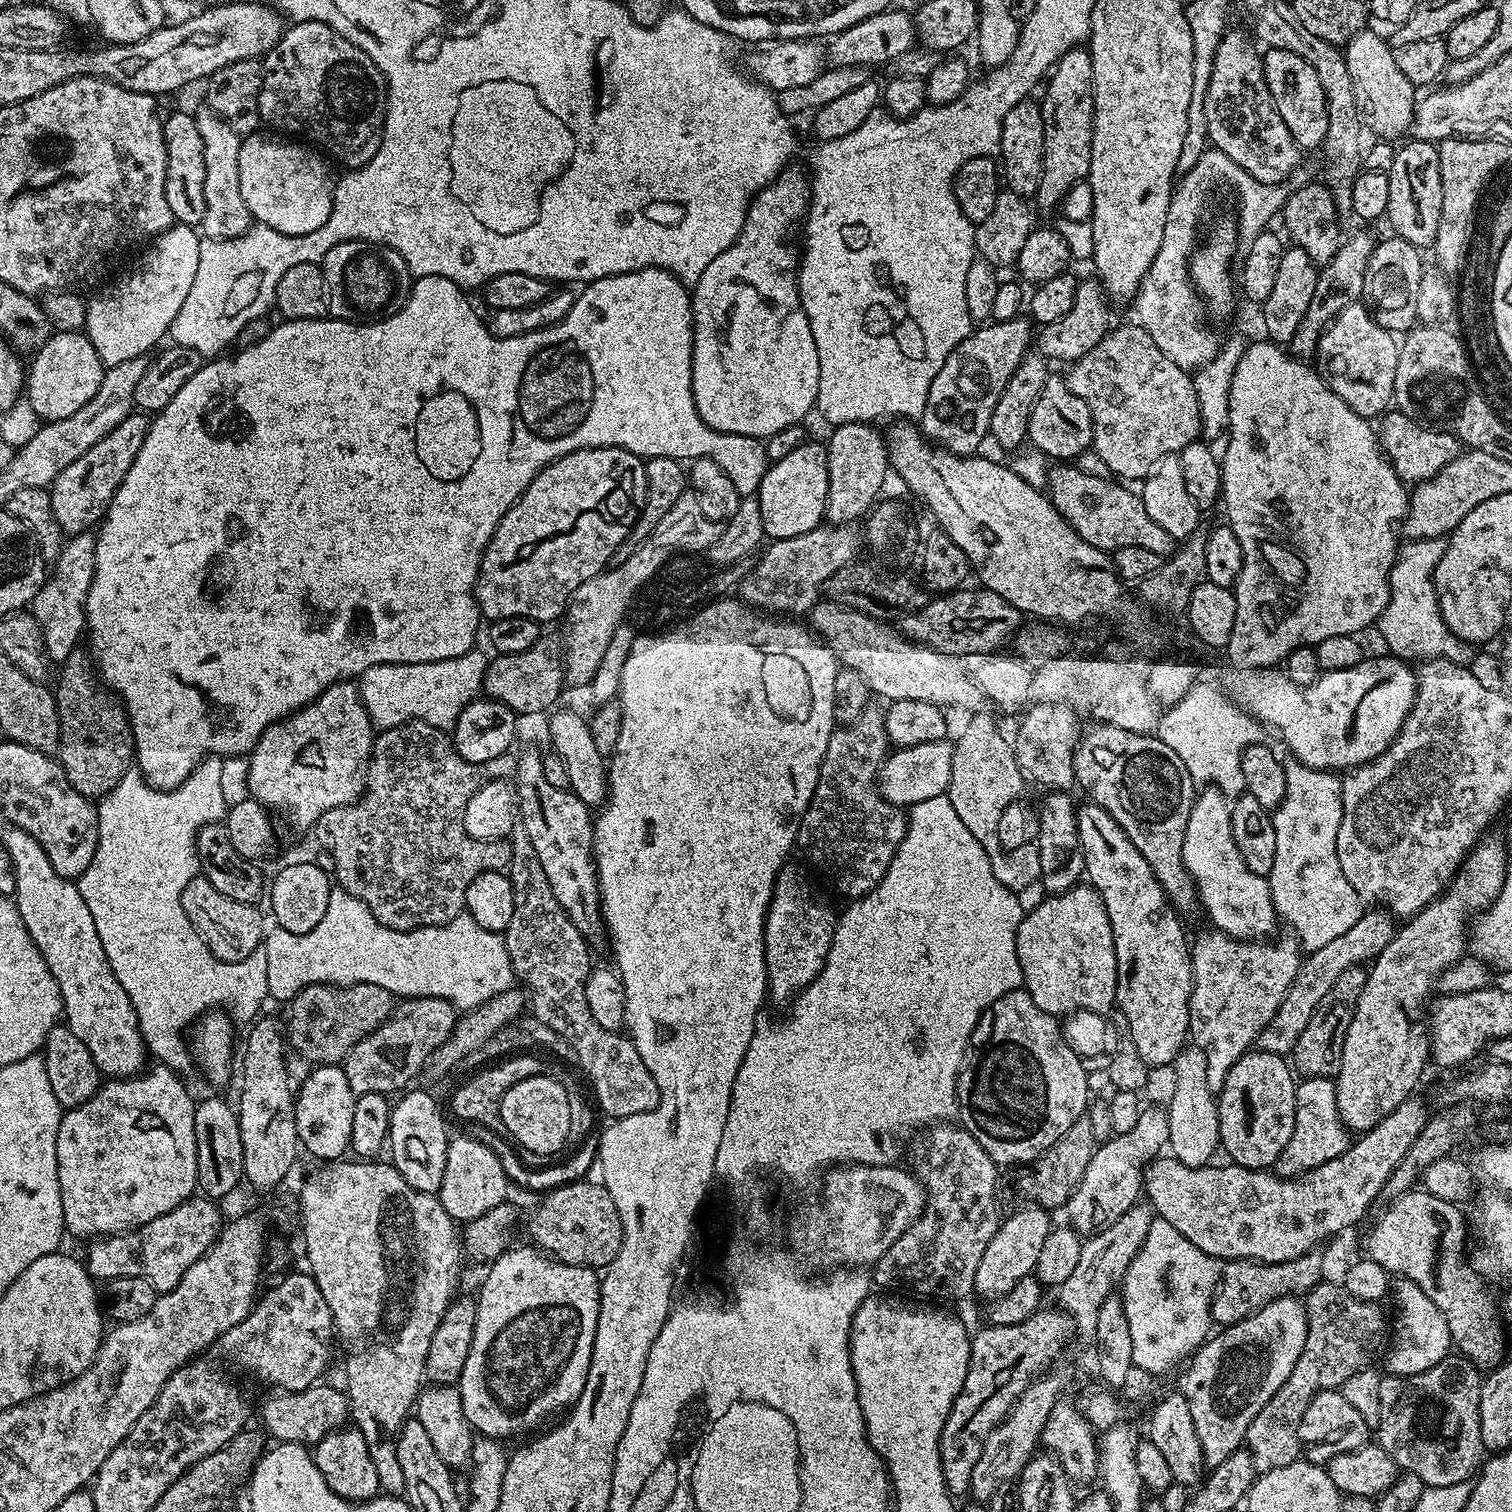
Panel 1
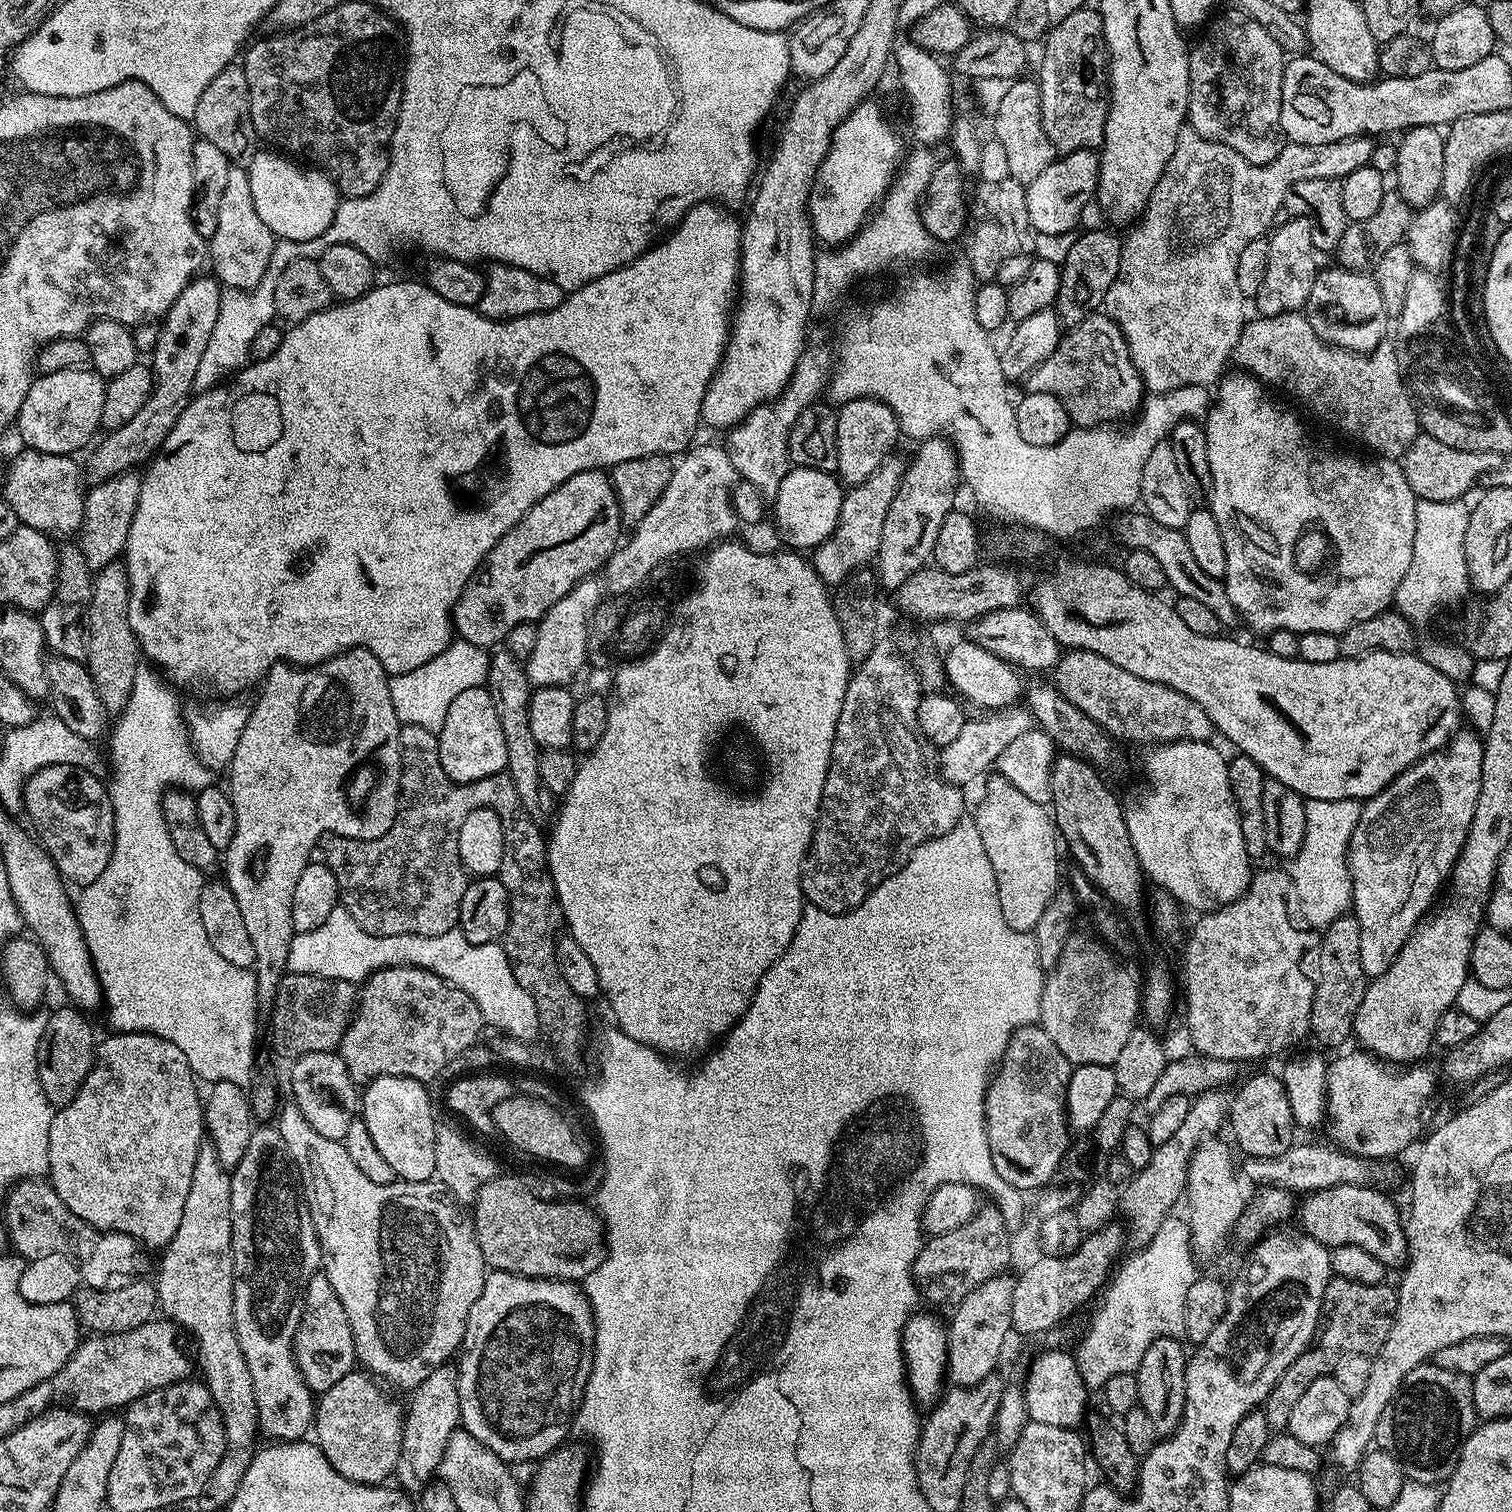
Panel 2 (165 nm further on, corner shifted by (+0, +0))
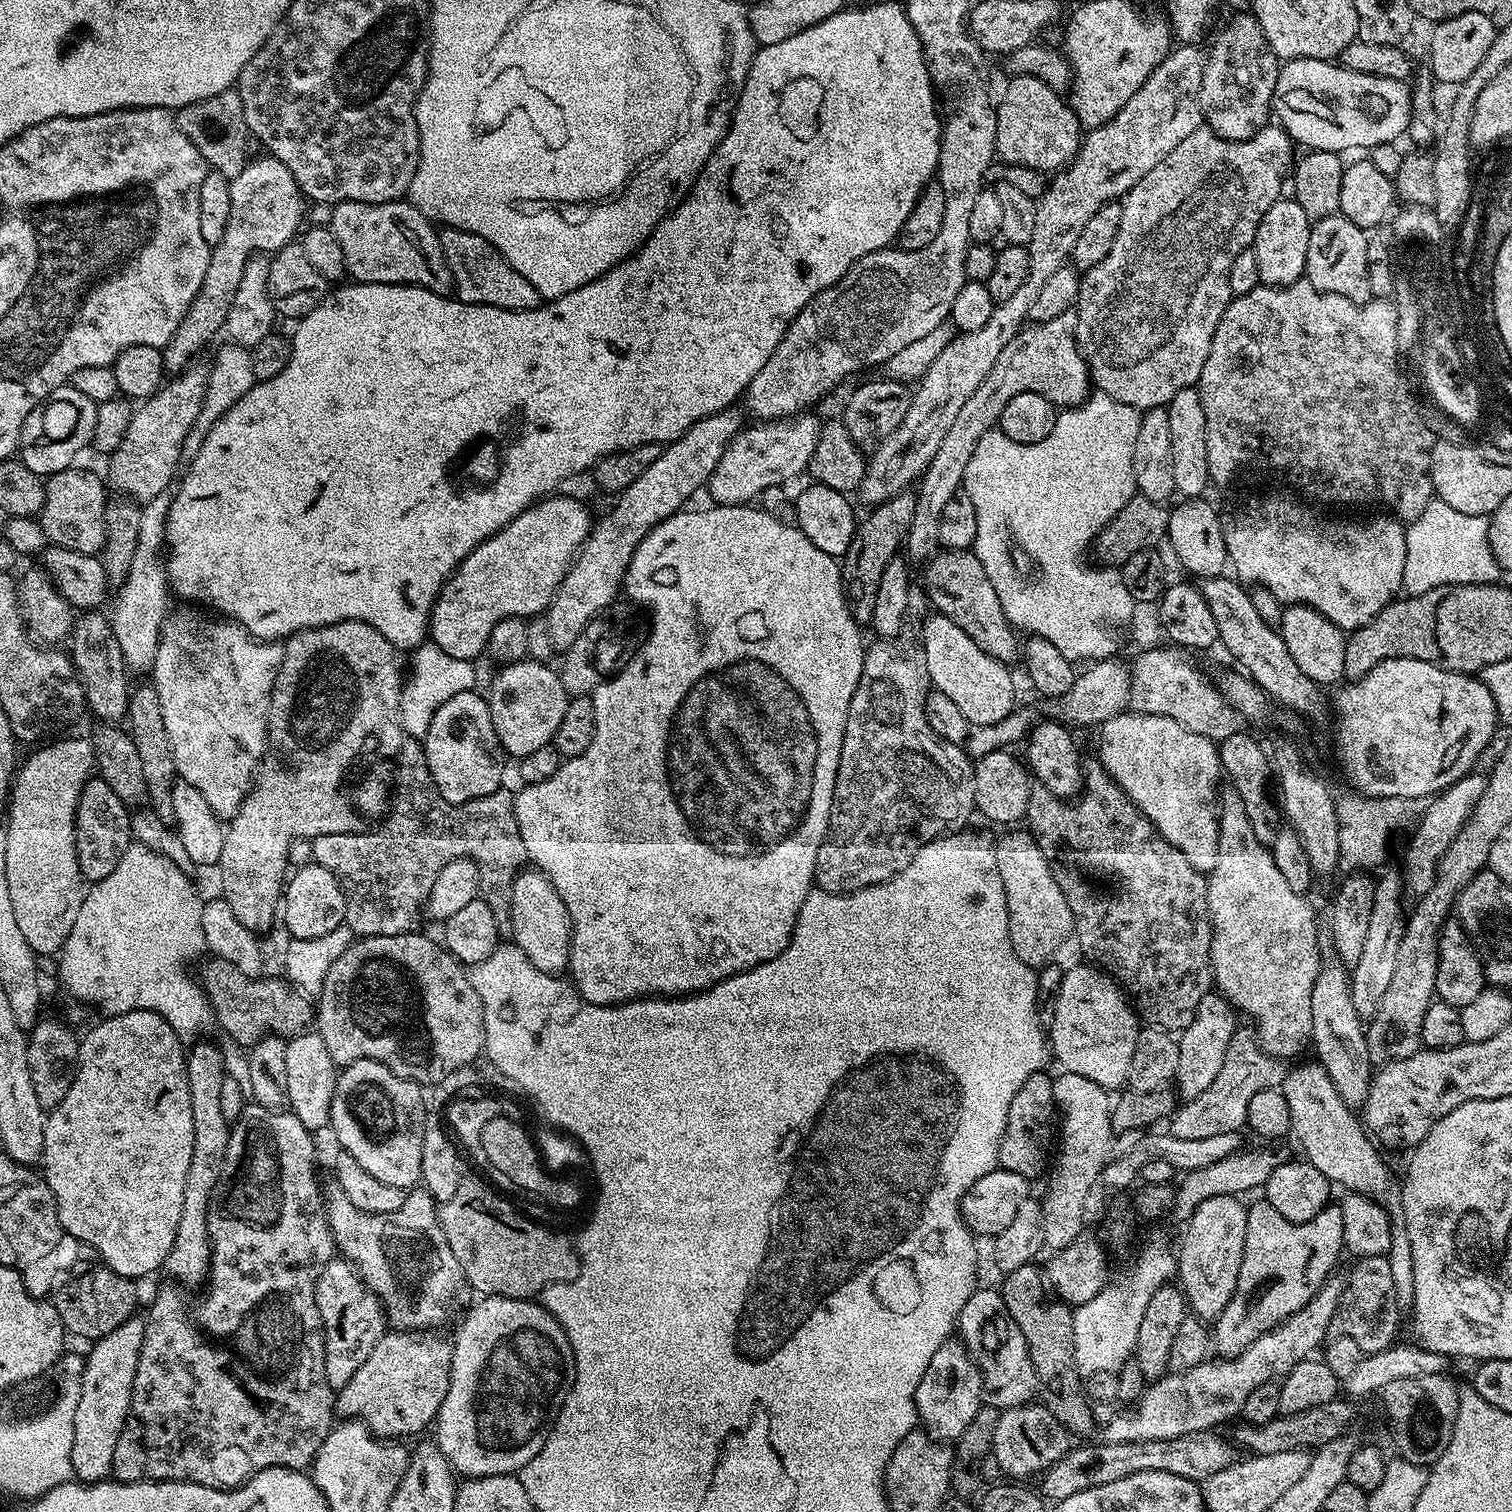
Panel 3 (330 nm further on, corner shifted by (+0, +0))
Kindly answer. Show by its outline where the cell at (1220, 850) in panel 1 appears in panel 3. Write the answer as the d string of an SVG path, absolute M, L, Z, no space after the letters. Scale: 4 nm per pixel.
M1125 710L1119 716L1099 725L1100 753L1098 759L1110 778L1118 782L1120 789L1128 795L1130 802L1138 806L1143 816L1153 824L1182 854L1186 854L1190 866L1202 873L1214 870L1218 862L1218 840L1220 838L1220 812L1216 808L1216 783L1222 780L1220 749L1203 732L1193 732L1191 727L1173 720L1171 716L1154 716L1140 710Z

